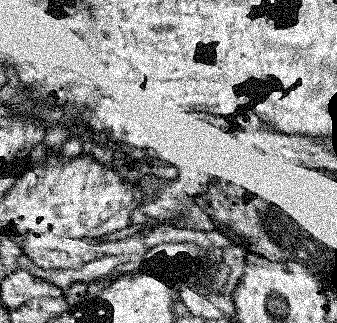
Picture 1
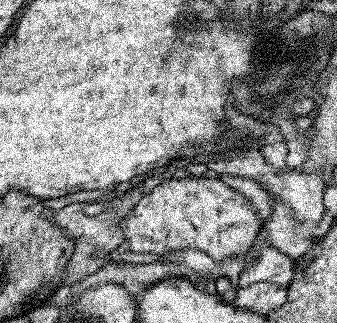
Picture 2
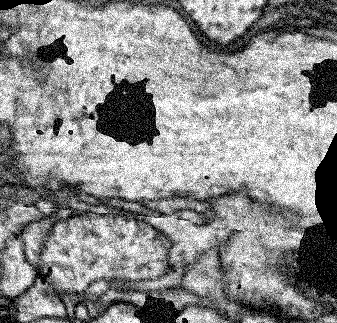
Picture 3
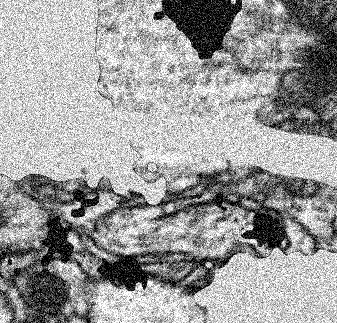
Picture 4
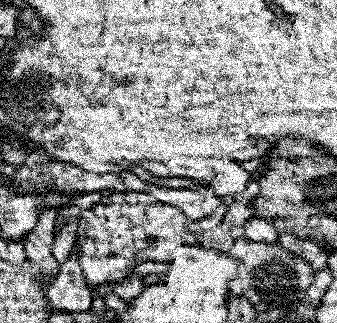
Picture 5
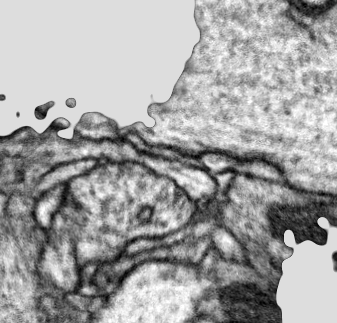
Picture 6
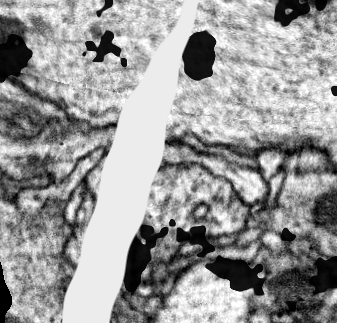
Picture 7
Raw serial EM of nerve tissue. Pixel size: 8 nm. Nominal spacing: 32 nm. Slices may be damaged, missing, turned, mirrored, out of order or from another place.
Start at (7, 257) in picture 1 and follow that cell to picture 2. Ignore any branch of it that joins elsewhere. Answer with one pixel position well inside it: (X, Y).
(281, 226)

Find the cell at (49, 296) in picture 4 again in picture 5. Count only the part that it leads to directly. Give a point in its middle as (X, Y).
(269, 275)

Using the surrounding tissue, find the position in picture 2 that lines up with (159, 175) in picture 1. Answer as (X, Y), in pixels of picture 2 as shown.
(103, 210)

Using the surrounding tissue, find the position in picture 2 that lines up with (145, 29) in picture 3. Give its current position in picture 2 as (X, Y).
(67, 15)

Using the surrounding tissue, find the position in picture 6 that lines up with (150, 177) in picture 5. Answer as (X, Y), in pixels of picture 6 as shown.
(144, 146)

